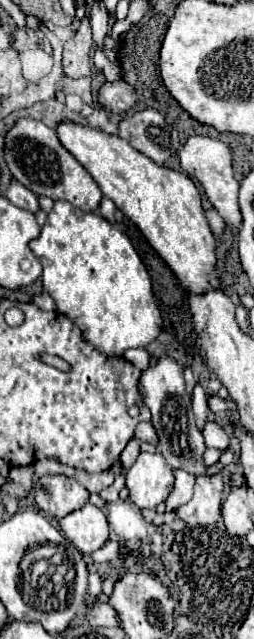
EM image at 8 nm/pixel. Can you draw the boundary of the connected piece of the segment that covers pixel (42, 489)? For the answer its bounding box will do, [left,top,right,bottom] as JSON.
[34,475,88,519]

